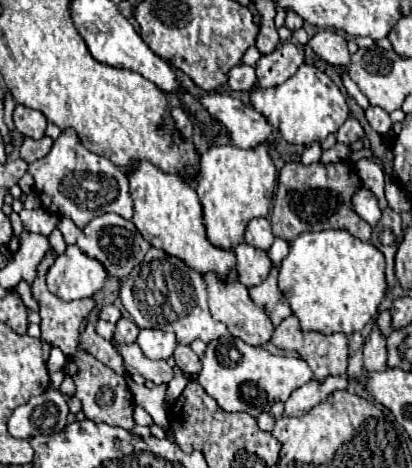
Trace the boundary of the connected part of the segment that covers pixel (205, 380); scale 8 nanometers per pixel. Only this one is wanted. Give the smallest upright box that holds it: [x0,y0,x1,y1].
[196,337,312,417]

